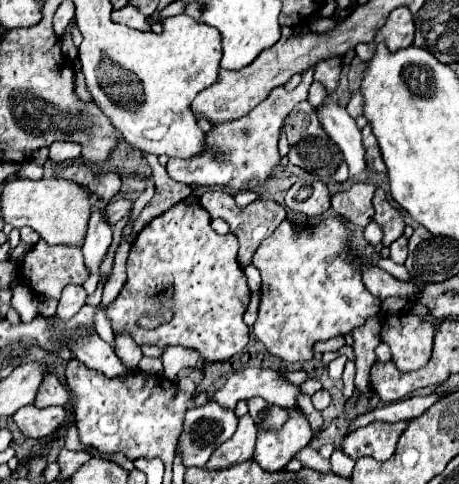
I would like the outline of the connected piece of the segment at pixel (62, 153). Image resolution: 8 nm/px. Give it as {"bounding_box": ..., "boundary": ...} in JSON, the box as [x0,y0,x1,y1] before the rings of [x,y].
{"bounding_box":[50,140,82,164],"boundary":[[[60,140],[60,142],[56,142],[56,144],[50,146],[50,158],[56,164],[66,162],[66,160],[76,160],[80,156],[80,152],[82,152],[82,148],[76,142],[64,142],[64,140]]]}

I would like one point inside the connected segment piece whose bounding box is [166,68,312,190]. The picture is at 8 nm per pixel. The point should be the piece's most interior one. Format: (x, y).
(242, 154)

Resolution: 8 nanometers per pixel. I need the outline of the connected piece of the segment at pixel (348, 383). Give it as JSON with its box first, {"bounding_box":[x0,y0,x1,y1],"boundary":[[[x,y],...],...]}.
{"bounding_box":[342,360,354,400],"boundary":[[[348,360],[348,362],[346,362],[342,380],[344,380],[344,396],[346,396],[346,400],[348,400],[348,398],[352,396],[352,392],[354,392],[354,360]]]}

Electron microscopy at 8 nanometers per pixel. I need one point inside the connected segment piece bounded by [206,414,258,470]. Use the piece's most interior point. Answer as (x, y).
(240, 447)

